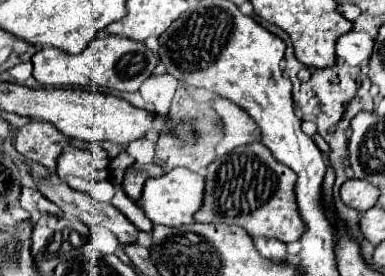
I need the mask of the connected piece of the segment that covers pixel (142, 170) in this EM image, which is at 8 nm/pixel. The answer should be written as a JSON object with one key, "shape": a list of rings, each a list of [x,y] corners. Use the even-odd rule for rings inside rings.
{"shape":[[[133,163],[123,177],[123,191],[133,199],[139,201],[139,193],[143,191],[143,183],[149,177],[159,177],[163,175],[163,169],[155,163]]]}

